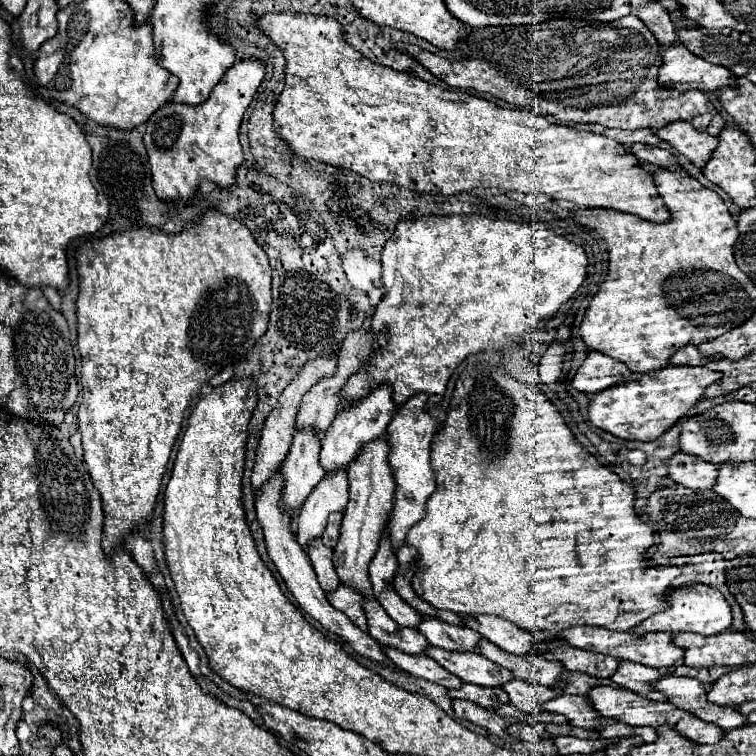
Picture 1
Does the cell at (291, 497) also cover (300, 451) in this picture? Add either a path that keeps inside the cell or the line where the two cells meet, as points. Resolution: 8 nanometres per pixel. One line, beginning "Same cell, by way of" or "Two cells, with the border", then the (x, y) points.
Same cell, by way of (294, 473)

